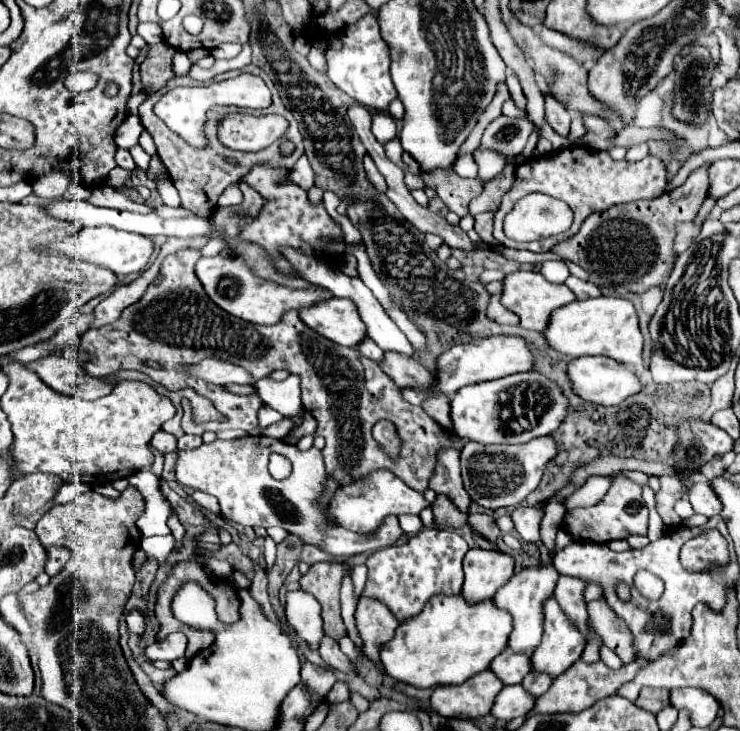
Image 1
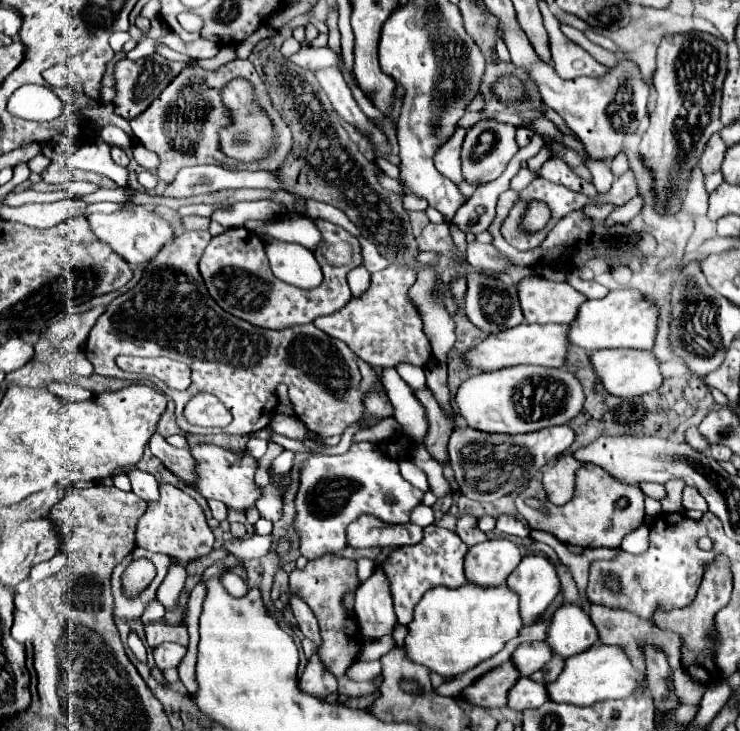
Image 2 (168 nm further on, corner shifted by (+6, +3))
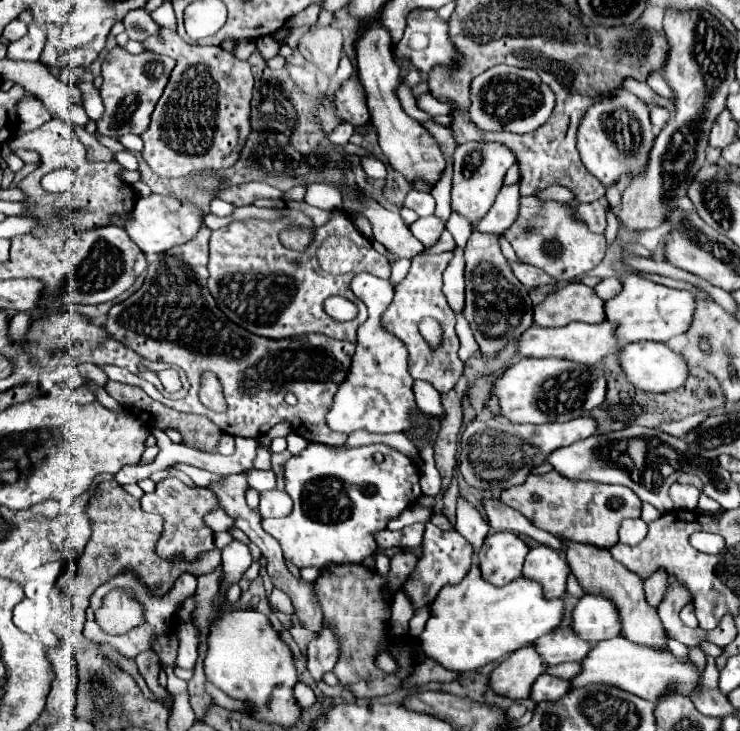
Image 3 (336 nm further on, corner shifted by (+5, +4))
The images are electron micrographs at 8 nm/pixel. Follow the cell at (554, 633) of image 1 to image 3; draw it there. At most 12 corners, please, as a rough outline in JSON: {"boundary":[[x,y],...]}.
{"boundary":[[605,596],[577,602],[571,626],[595,644],[621,634],[621,616]]}

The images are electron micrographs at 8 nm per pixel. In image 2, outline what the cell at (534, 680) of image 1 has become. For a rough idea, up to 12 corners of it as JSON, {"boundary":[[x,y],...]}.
{"boundary":[[554,657],[542,671],[530,677],[538,683],[548,683],[558,677],[564,665],[562,657]]}

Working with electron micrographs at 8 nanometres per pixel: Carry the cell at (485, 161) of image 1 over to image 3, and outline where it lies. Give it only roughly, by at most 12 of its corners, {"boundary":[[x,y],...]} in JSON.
{"boundary":[[451,214],[447,230],[459,248],[471,236],[471,224],[461,214]]}

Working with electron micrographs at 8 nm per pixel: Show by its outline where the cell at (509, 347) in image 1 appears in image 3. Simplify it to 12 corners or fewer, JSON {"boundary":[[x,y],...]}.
{"boundary":[[531,326],[519,352],[597,364],[619,354],[615,326]]}

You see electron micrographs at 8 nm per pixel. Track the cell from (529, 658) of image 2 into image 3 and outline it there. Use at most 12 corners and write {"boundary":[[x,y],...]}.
{"boundary":[[571,626],[535,642],[549,664],[581,662],[593,648]]}

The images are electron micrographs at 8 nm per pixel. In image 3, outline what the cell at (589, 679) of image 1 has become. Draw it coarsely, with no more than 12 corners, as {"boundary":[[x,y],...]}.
{"boundary":[[597,642],[573,688],[611,684],[655,704],[691,698],[701,672],[691,658]]}

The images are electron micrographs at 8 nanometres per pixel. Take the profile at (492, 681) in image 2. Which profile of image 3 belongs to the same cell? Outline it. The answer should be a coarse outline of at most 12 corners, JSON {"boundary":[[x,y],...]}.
{"boundary":[[535,646],[513,652],[491,674],[495,694],[523,700],[547,670]]}

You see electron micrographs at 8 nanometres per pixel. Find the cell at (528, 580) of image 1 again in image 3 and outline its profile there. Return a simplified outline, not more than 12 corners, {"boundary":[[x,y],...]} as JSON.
{"boundary":[[549,546],[531,548],[523,576],[545,598],[563,596],[569,564]]}

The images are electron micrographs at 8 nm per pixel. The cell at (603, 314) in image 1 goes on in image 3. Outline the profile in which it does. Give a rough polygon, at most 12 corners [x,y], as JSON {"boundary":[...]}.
{"boundary":[[631,276],[605,302],[623,344],[667,342],[693,324],[697,298]]}

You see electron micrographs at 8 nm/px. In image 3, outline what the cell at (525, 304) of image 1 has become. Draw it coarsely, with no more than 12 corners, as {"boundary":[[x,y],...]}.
{"boundary":[[569,282],[535,306],[537,326],[597,324],[605,302]]}

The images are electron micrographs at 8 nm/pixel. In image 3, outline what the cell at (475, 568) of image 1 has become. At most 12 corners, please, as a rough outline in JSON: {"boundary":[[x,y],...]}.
{"boundary":[[513,532],[489,534],[479,552],[483,580],[519,578],[529,546]]}

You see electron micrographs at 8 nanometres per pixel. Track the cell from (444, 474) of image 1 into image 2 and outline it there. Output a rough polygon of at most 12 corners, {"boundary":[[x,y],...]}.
{"boundary":[[428,387],[414,395],[428,415],[422,445],[448,463],[456,411],[444,411]]}

